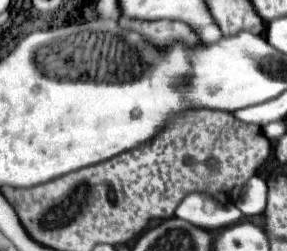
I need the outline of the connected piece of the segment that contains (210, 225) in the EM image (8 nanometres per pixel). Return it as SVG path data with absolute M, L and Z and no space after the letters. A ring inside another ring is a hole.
M194 192L180 202L176 216L202 230L220 230L236 224L242 212L234 204L220 204L206 194Z

